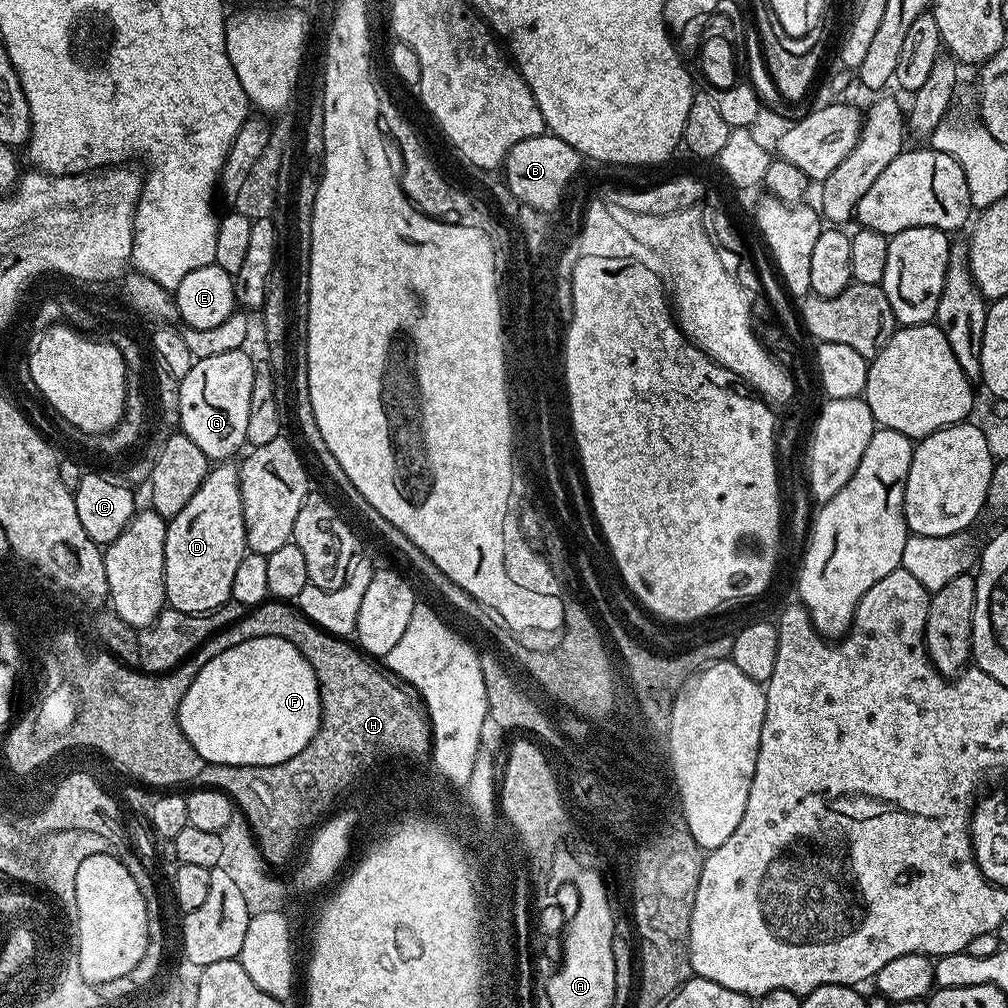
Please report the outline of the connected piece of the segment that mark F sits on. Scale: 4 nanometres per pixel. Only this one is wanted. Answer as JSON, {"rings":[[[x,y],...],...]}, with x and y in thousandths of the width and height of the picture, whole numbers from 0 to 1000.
{"rings":[[[261,631],[236,637],[204,657],[181,692],[176,705],[179,725],[203,758],[256,761],[272,760],[300,748],[317,723],[317,678],[304,653],[284,633]]]}

